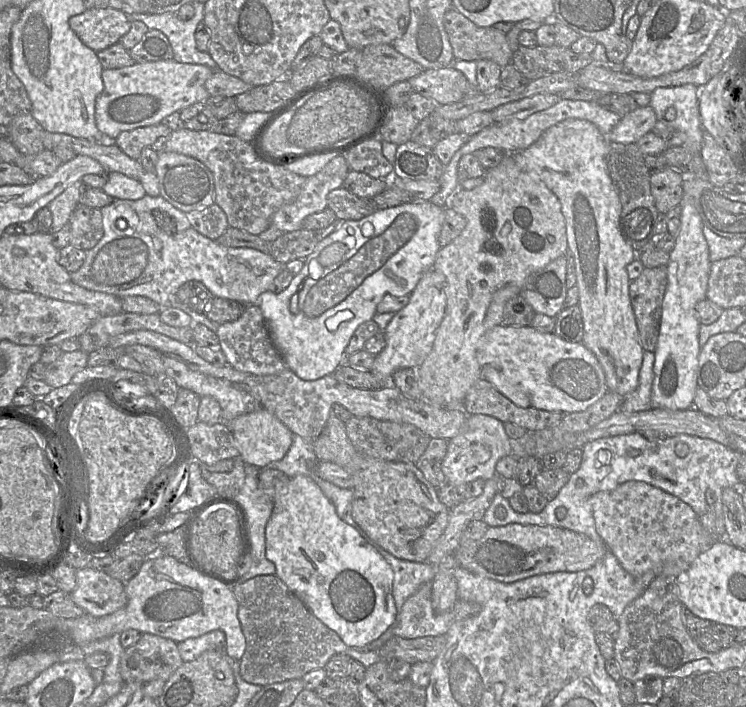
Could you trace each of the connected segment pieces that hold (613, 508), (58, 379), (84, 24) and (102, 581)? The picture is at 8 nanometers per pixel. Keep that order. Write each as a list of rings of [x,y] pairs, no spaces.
[[[626,481],[614,490],[589,498],[597,533],[621,566],[632,576],[654,571],[677,577],[716,541],[701,525],[699,516],[678,497],[642,481]]]
[[[82,350],[63,353],[53,363],[46,365],[45,382],[51,388],[71,383],[74,375],[88,366],[88,354]]]
[[[89,7],[69,19],[70,28],[84,45],[100,52],[118,43],[130,30],[131,22],[125,13],[107,7]]]
[[[89,566],[76,571],[76,587],[71,598],[85,613],[94,617],[112,614],[128,601],[121,581]]]

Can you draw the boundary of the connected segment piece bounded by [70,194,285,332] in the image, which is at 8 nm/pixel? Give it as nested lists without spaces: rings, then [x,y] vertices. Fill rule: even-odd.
[[[146,194],[145,196],[143,196],[142,198],[140,198],[138,200],[114,199],[114,201],[111,204],[109,204],[103,208],[100,208],[100,210],[102,213],[104,234],[103,234],[101,240],[97,243],[97,245],[95,247],[93,247],[92,249],[90,249],[88,251],[85,251],[86,258],[85,258],[83,265],[80,267],[80,269],[77,270],[76,272],[70,273],[72,281],[75,284],[77,284],[83,288],[86,288],[88,290],[112,294],[119,298],[123,298],[126,296],[144,296],[144,297],[150,298],[154,302],[158,303],[161,306],[161,308],[178,308],[178,309],[186,312],[188,315],[190,315],[194,324],[203,324],[213,332],[217,332],[217,329],[220,324],[210,320],[207,317],[206,313],[194,311],[194,310],[190,309],[188,305],[183,304],[178,300],[177,291],[184,283],[186,283],[188,281],[199,281],[207,287],[207,289],[210,291],[210,293],[212,294],[213,297],[228,298],[228,299],[242,302],[246,305],[259,305],[259,296],[263,292],[266,292],[269,290],[269,286],[272,284],[274,278],[279,273],[281,273],[283,271],[283,269],[285,268],[285,264],[278,262],[270,254],[263,253],[262,251],[259,251],[259,250],[253,249],[253,248],[227,247],[227,246],[219,244],[216,240],[212,240],[212,239],[200,234],[193,227],[191,227],[191,224],[190,224],[185,212],[174,207],[172,204],[170,204],[167,200],[165,200],[160,195],[156,196],[156,197],[152,197],[152,196],[149,196]],[[154,210],[164,211],[167,214],[169,214],[171,217],[173,217],[177,223],[177,232],[176,233],[167,233],[167,232],[161,230],[158,227],[158,225],[154,219],[154,216],[153,216]],[[119,218],[122,218],[122,219],[126,220],[126,222],[127,222],[127,228],[125,228],[124,230],[118,229],[118,227],[116,225],[116,220]]]

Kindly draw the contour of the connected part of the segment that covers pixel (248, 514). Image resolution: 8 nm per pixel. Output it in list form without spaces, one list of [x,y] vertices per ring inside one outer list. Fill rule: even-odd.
[[[245,466],[245,482],[236,497],[233,497],[243,512],[249,555],[245,573],[240,583],[259,575],[276,574],[275,565],[266,558],[266,525],[272,514],[274,501],[258,485],[260,468]]]

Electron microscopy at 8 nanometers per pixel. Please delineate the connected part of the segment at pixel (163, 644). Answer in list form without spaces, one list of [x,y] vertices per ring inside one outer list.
[[[143,633],[135,645],[124,649],[120,675],[124,683],[144,684],[155,679],[167,681],[182,663],[175,641]]]

